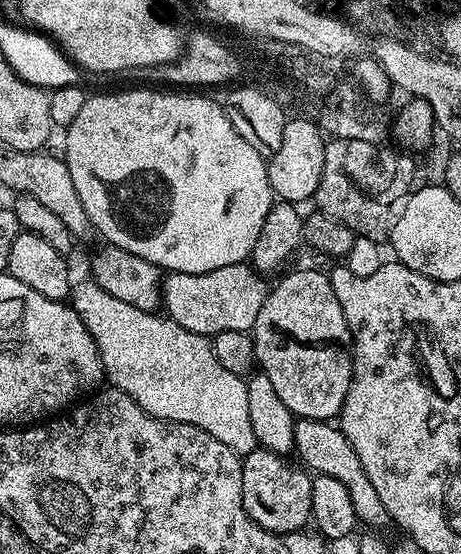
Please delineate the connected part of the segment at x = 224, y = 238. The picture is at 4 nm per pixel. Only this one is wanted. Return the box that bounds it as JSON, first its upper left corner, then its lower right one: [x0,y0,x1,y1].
[64,86,276,274]

